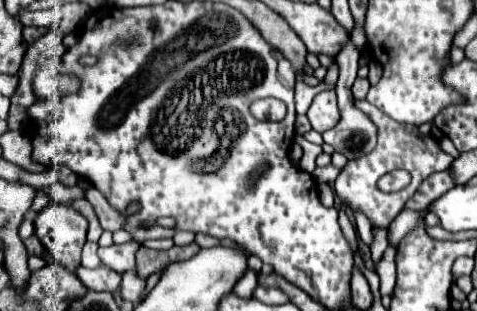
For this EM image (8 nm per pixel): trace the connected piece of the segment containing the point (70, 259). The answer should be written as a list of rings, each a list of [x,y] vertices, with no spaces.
[[[50,202],[36,220],[36,236],[50,250],[52,258],[74,271],[81,265],[81,254],[88,230],[88,222],[82,214],[66,204]]]

